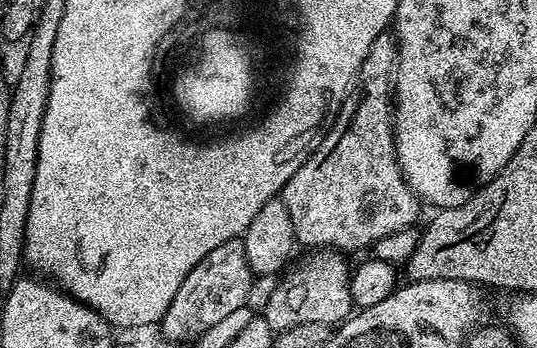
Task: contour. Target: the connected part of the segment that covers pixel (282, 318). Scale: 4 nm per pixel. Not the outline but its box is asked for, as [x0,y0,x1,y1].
[262,249,354,332]

